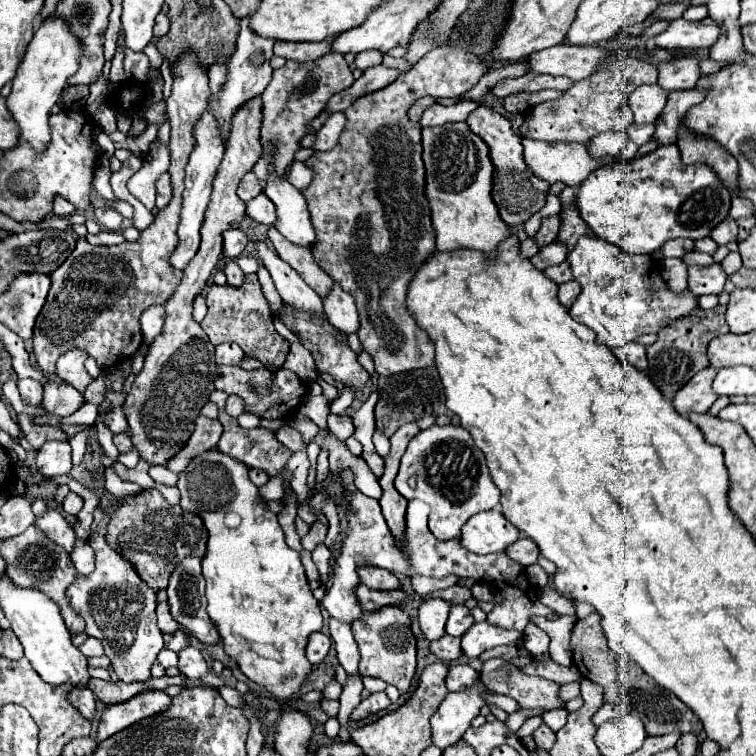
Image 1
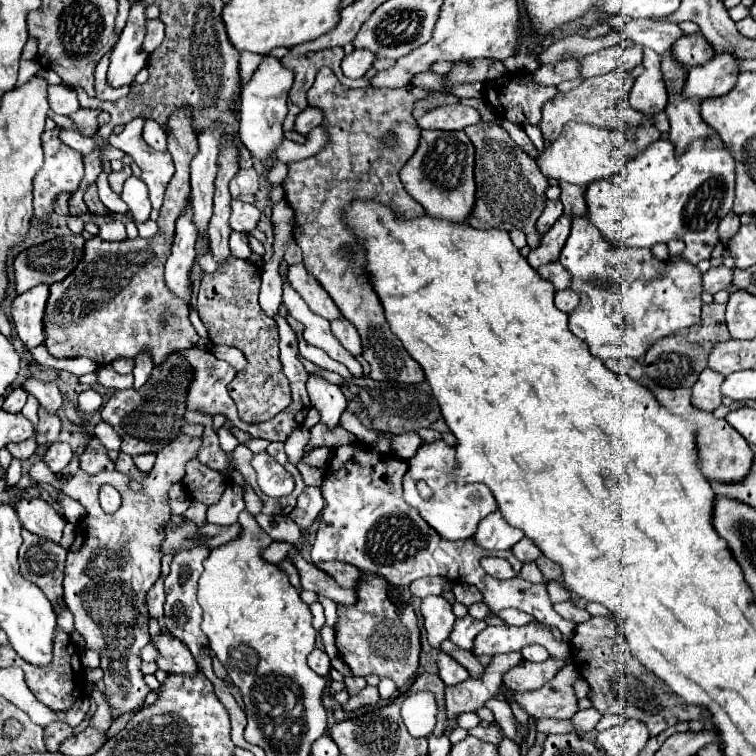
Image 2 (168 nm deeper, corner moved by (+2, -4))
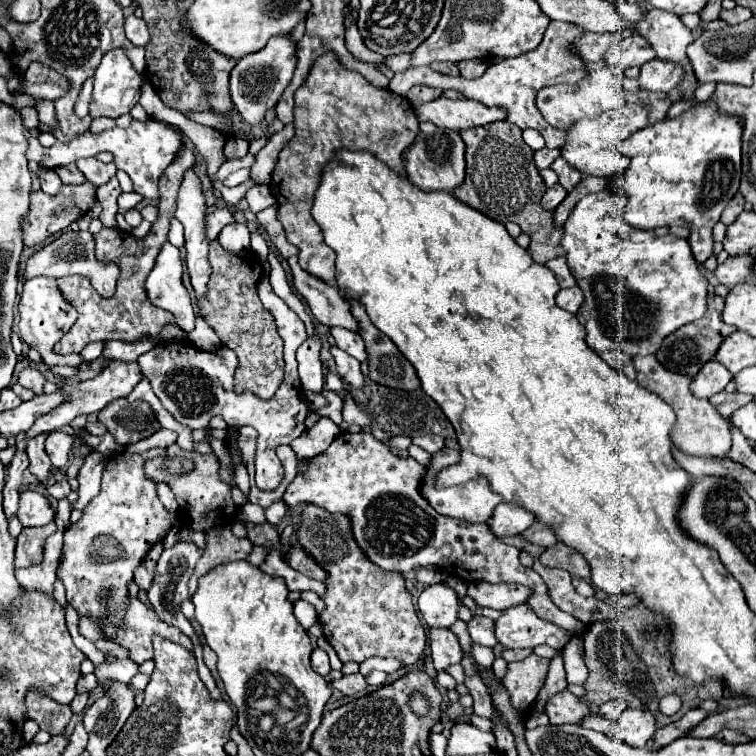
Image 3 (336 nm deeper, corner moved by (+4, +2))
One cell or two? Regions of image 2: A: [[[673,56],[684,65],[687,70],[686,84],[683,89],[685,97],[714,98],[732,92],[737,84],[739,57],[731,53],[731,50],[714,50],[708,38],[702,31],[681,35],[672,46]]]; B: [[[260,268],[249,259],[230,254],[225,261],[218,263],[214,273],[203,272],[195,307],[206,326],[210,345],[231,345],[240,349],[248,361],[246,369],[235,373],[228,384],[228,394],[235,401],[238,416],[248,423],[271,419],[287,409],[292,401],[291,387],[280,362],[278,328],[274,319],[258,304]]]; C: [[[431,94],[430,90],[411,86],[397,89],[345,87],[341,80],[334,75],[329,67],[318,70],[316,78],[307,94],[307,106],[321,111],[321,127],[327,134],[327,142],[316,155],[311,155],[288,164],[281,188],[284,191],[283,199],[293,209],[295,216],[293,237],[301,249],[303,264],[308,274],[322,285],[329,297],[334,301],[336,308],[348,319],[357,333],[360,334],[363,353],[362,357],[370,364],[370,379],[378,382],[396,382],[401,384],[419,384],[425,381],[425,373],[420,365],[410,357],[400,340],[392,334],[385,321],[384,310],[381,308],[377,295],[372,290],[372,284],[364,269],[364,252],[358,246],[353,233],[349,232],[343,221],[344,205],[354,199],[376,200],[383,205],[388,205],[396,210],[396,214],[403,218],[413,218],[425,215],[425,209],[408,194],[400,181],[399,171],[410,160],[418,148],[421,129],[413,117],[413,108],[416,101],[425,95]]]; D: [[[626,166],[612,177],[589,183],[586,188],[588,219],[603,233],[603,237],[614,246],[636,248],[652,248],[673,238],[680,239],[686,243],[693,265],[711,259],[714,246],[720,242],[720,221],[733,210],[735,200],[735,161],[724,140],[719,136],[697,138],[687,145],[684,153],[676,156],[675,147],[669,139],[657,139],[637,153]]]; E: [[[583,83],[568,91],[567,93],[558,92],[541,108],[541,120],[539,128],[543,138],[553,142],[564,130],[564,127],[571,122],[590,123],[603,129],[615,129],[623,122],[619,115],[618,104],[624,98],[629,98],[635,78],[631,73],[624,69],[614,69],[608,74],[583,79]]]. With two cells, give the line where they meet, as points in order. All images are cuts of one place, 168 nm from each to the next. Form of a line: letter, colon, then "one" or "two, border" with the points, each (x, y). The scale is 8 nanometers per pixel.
A: two, border (714, 50), (707, 61), (695, 64), (687, 70)
B: one
C: one
D: one
E: one

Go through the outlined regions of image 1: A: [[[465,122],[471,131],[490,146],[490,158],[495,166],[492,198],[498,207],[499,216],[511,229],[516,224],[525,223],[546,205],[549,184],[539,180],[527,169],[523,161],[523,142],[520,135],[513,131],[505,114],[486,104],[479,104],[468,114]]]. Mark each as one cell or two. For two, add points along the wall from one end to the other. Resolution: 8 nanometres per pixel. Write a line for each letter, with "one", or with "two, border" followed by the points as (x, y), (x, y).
A: one

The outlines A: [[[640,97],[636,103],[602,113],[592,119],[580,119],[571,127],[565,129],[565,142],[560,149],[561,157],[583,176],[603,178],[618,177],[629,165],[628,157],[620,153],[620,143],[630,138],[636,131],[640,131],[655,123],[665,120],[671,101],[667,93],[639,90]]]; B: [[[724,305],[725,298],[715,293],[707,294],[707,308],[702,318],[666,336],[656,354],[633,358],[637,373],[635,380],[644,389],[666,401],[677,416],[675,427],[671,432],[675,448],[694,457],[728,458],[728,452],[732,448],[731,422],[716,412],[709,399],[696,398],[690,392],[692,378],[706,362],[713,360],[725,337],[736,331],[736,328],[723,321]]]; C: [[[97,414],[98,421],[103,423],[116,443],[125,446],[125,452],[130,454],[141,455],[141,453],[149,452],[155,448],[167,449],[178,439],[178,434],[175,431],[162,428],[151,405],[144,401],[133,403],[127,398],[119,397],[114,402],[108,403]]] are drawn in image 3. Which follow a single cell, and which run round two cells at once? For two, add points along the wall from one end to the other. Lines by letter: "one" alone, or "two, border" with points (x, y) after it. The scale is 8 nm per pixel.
A: one
B: two, border (655, 354), (655, 358), (664, 366), (676, 373), (686, 374), (691, 378)
C: two, border (161, 428), (145, 438), (125, 446)

